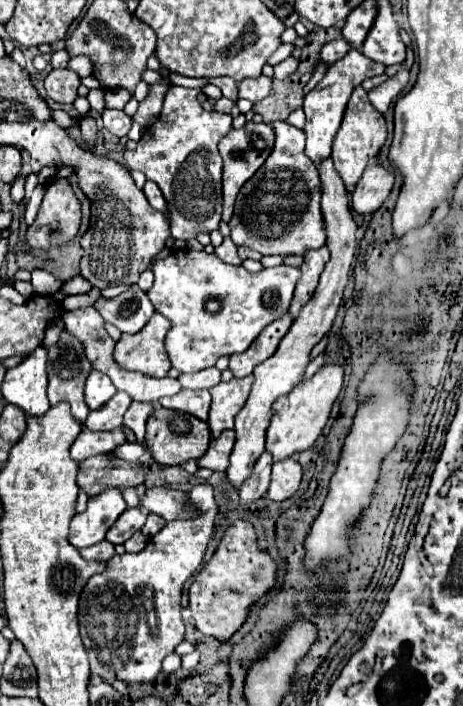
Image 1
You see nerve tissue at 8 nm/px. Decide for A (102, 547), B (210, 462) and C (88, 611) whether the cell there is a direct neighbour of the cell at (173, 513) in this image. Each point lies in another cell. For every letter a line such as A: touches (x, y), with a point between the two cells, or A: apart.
A: apart
B: apart
C: touches (188, 517)

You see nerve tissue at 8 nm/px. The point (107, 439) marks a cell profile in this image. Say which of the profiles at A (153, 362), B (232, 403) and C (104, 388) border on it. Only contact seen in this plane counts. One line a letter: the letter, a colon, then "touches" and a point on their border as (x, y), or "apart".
A: apart
B: apart
C: apart

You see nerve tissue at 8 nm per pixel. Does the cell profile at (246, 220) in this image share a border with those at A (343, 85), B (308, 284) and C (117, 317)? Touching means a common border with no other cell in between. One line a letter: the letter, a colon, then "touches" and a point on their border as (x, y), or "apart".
A: touches (304, 150)
B: touches (313, 248)
C: apart

